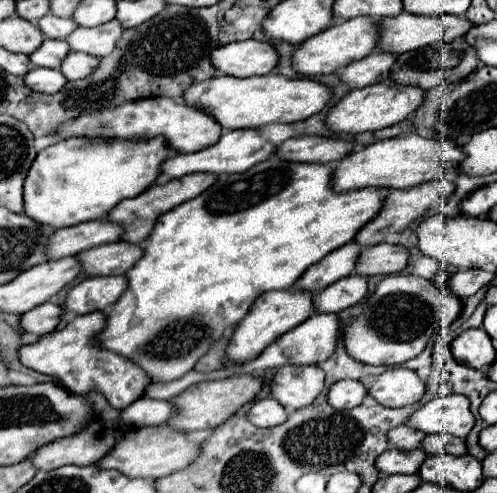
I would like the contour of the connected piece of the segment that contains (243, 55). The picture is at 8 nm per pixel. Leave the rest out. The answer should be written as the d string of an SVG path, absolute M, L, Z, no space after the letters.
M256 39L228 43L218 47L210 55L212 65L232 77L252 77L266 75L278 65L278 53L270 43L262 43Z

